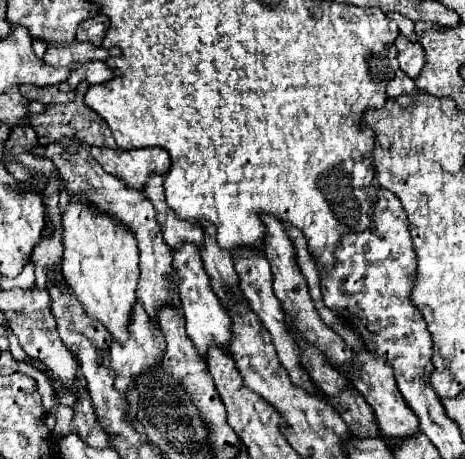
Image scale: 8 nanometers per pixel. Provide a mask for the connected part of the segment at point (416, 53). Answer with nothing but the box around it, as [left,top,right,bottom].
[396,35,424,79]

